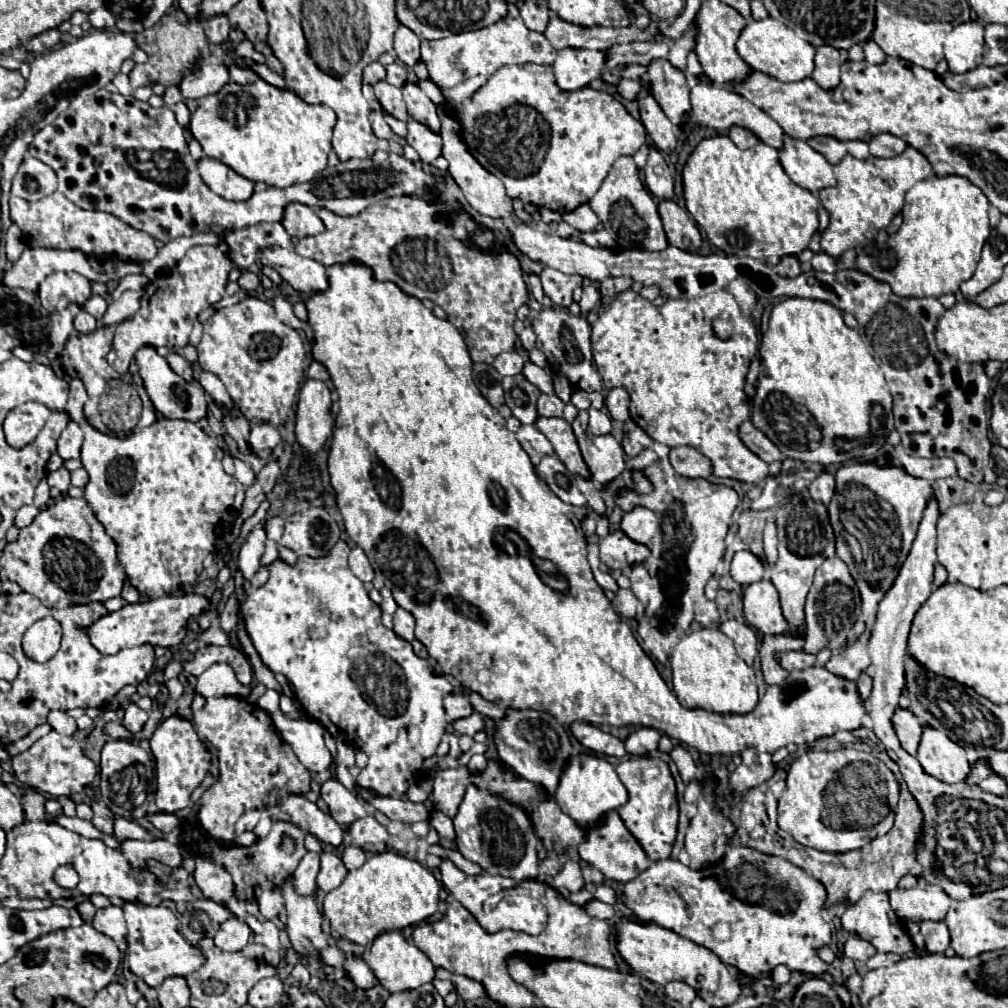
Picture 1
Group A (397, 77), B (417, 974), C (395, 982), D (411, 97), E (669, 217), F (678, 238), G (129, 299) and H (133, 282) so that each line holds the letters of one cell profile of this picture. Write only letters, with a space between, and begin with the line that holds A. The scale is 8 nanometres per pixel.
A
B C
D
E F
G
H

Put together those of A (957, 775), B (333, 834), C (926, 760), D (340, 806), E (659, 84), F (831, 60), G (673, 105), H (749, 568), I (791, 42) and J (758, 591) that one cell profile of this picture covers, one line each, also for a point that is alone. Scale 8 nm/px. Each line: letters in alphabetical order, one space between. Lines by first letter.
A C
B
D
E G
F
H
I
J

